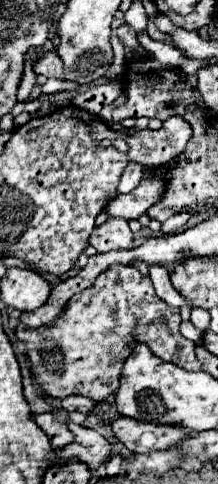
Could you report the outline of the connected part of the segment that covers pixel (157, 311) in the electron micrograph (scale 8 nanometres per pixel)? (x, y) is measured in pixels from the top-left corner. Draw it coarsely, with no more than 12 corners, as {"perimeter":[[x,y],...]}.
{"perimeter":[[109,267],[51,325],[33,377],[49,397],[117,391],[131,347],[201,371],[179,309]]}

